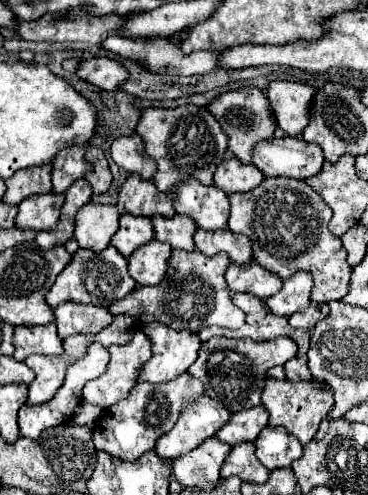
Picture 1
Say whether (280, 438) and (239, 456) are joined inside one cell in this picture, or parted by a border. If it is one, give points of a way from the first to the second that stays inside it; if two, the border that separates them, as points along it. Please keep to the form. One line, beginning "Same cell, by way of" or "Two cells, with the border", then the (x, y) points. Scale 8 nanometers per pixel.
Two cells, with the border (254, 442), (256, 457), (260, 460), (260, 463), (262, 463), (262, 465), (264, 465), (264, 467), (266, 467), (266, 469), (269, 469), (271, 472)

